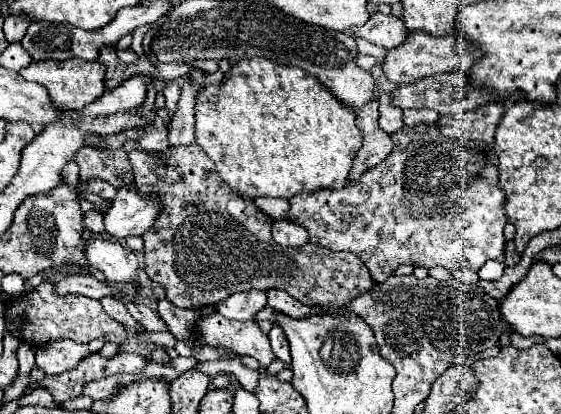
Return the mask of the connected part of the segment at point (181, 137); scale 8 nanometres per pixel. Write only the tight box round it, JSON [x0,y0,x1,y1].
[169,84,201,148]

